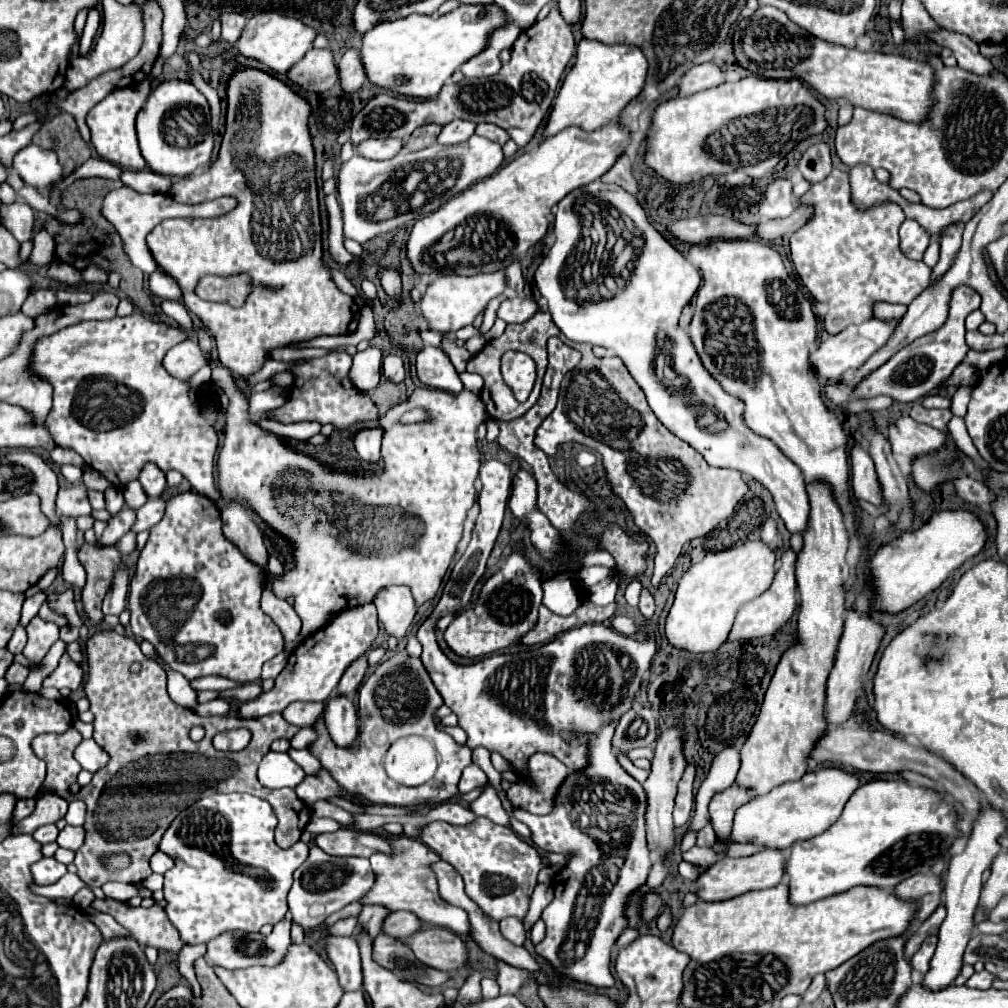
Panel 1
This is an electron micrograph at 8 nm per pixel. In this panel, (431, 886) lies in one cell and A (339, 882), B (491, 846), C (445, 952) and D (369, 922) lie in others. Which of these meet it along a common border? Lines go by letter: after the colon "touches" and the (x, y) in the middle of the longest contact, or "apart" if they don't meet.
A: touches (375, 879)
B: touches (430, 847)
C: touches (446, 928)
D: touches (379, 904)

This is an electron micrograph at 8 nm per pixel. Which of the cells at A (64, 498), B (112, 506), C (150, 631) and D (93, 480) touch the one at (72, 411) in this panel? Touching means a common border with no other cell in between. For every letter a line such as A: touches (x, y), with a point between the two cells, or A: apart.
A: apart
B: touches (116, 487)
C: touches (203, 495)
D: touches (99, 473)

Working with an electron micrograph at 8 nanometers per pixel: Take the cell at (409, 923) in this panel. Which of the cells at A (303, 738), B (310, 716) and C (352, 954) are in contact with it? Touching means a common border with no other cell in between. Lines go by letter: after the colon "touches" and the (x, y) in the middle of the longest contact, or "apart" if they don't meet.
A: apart
B: apart
C: apart

